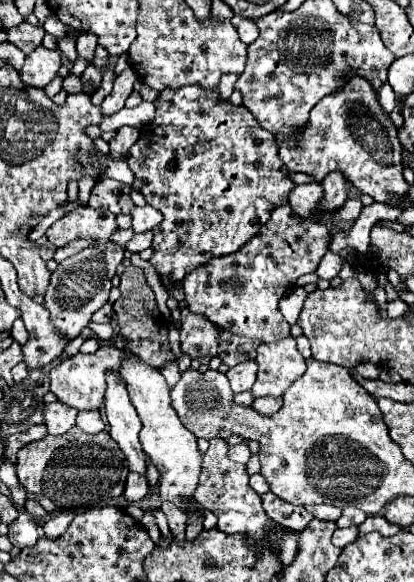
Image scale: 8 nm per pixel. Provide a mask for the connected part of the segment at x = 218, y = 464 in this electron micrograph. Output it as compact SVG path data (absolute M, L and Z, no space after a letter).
M213 438L209 440L209 450L203 456L203 472L199 476L199 488L195 490L195 500L197 504L201 504L203 508L211 510L219 522L217 528L225 534L247 534L253 538L265 538L267 546L275 546L283 550L281 562L283 566L293 562L293 556L297 552L297 540L299 534L297 532L289 532L287 528L275 526L273 520L267 518L263 506L261 506L261 498L259 494L255 494L255 490L249 486L249 474L245 472L243 464L235 464L227 458L227 442L221 438Z

